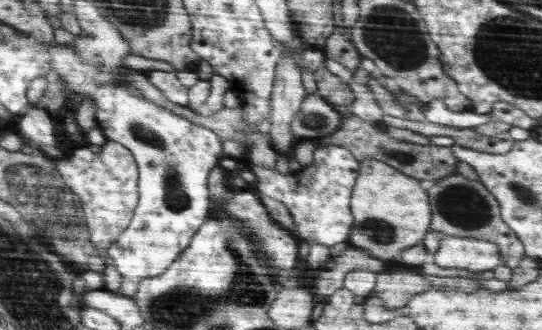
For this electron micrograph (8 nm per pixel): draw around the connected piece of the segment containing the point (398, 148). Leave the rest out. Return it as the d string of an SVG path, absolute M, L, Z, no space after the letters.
M357 116L342 117L341 126L331 135L317 138L306 138L306 140L297 139L296 147L294 145L293 155L297 163L302 167L307 167L313 162L313 155L319 146L337 145L348 149L358 161L363 159L376 159L387 163L401 173L421 179L421 181L436 181L452 175L456 171L458 159L452 154L450 147L437 146L433 144L420 145L407 141L395 140L383 132L381 124L371 124Z

